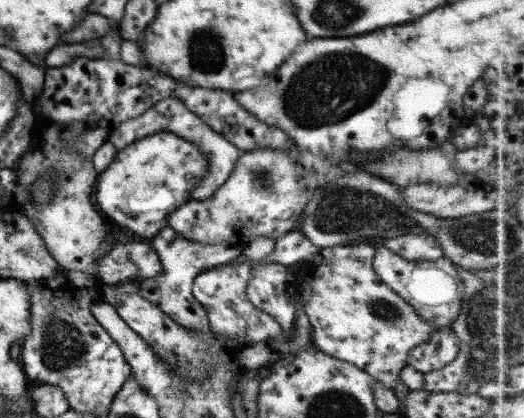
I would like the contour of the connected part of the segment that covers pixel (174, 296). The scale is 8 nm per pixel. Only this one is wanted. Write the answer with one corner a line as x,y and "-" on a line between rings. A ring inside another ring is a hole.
170,227
161,228
150,237
150,240
151,247
159,258
161,273
137,282
137,293
144,300
159,308
176,324
184,328
191,328
191,330
209,330
206,311
191,293
193,278
205,269
230,263
236,255
242,254
242,248
232,248
223,244
223,242
202,244
193,240
186,240

